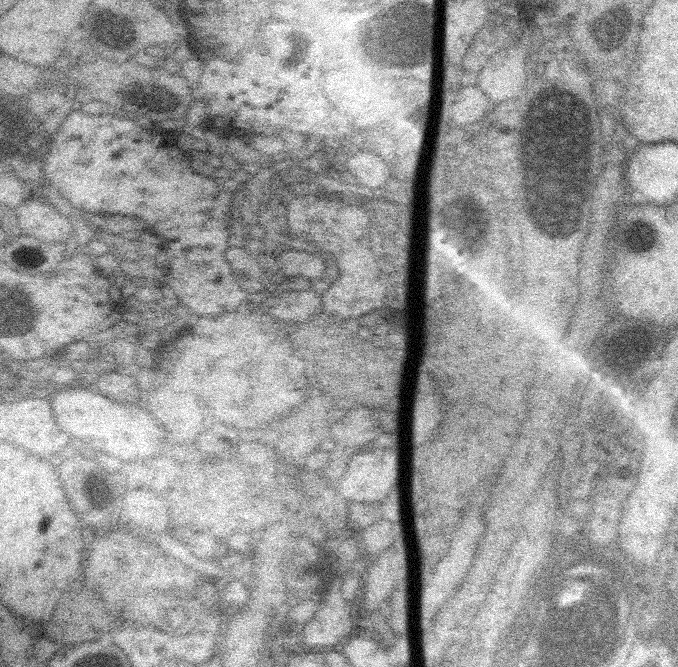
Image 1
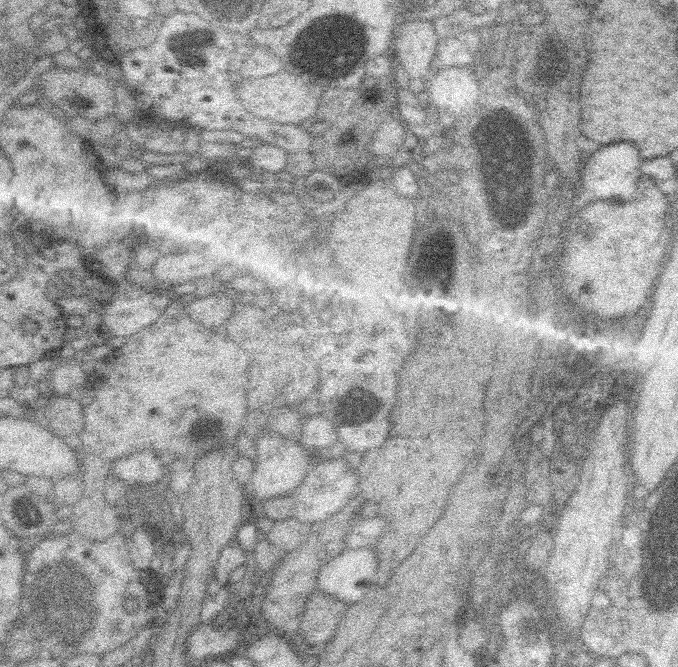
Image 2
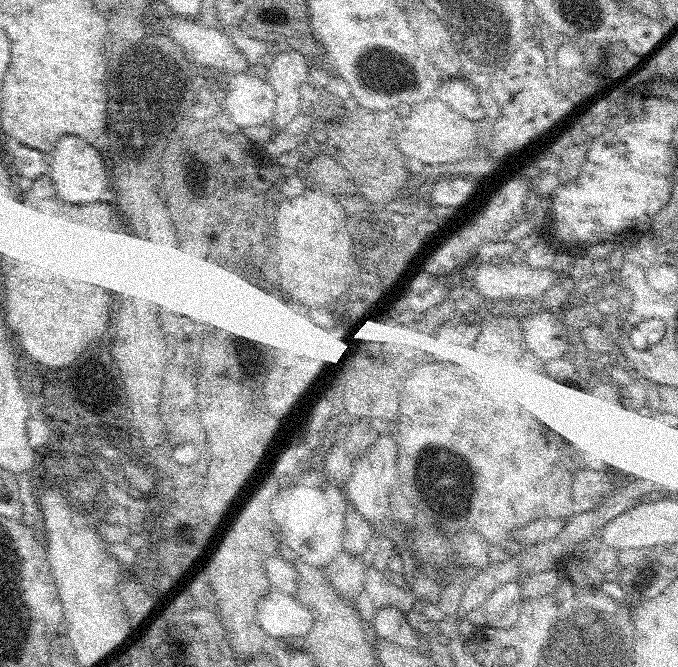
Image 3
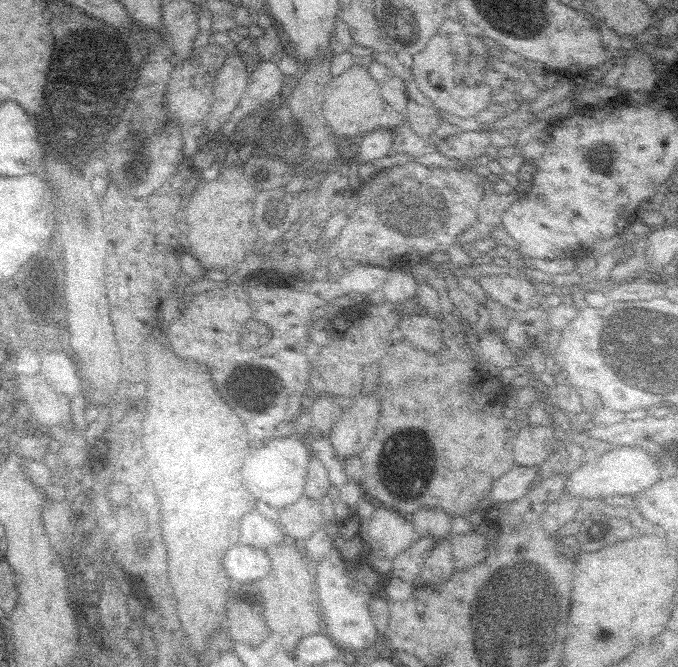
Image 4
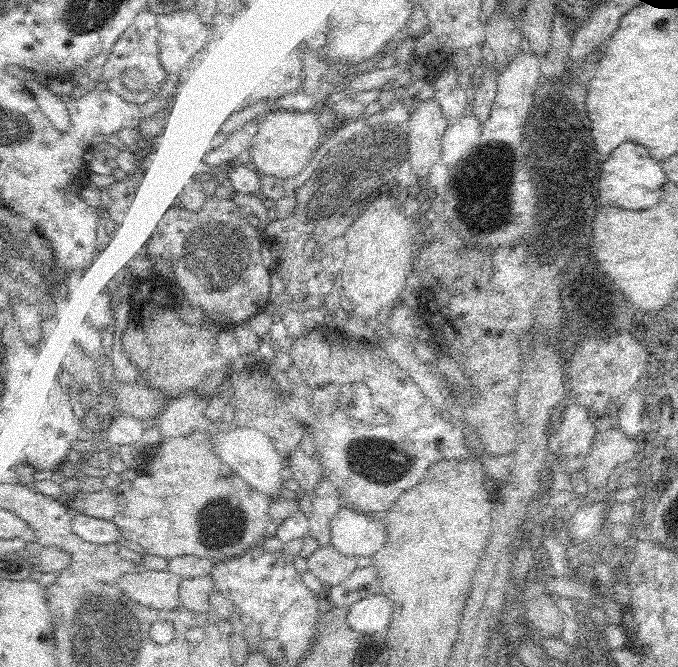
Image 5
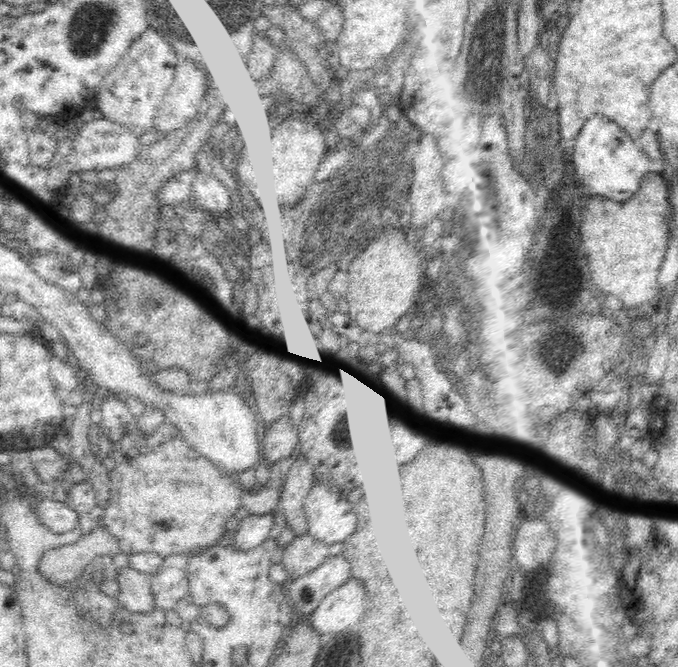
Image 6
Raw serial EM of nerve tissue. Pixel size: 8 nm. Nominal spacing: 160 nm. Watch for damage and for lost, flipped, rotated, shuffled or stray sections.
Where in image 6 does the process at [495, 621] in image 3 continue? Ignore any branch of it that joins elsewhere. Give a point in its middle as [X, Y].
[172, 582]

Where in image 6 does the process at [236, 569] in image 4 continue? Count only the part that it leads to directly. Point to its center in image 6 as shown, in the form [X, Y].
[341, 609]

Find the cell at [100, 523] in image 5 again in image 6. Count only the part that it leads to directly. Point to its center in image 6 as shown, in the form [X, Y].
[60, 517]

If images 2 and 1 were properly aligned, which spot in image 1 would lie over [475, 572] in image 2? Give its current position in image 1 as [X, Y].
[517, 583]

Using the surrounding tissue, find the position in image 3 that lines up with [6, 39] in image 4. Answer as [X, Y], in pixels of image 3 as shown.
[62, 65]

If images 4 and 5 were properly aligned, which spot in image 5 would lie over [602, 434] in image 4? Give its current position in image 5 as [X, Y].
[23, 492]

